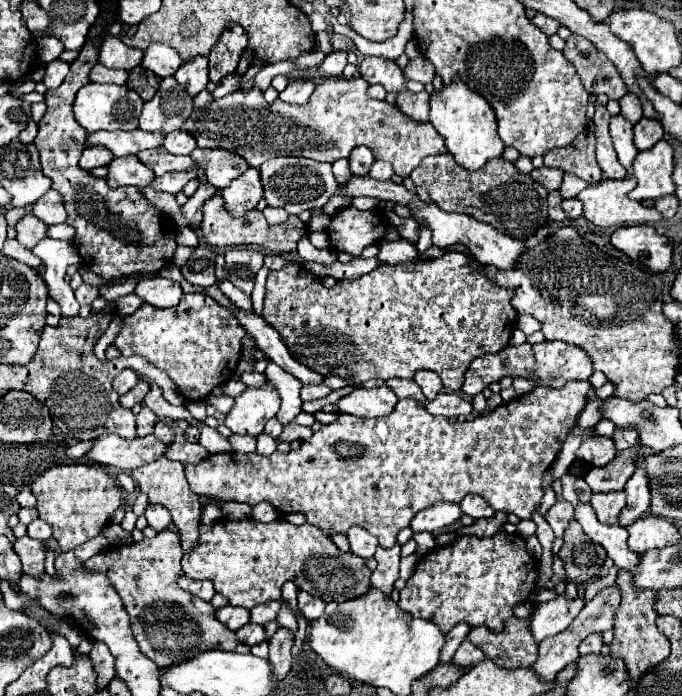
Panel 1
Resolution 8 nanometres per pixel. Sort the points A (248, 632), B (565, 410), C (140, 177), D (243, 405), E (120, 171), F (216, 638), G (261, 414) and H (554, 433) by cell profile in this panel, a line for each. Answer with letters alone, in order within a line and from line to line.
A
B H
C E
D G
F

